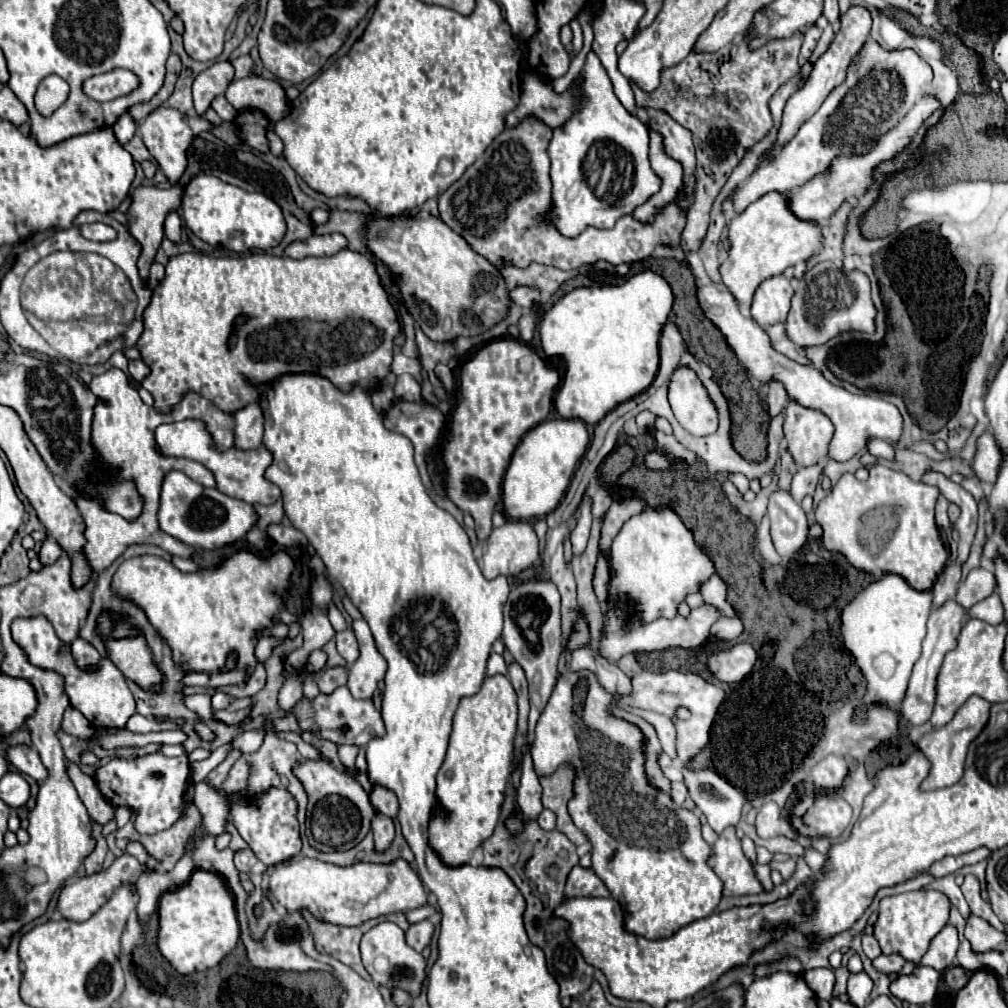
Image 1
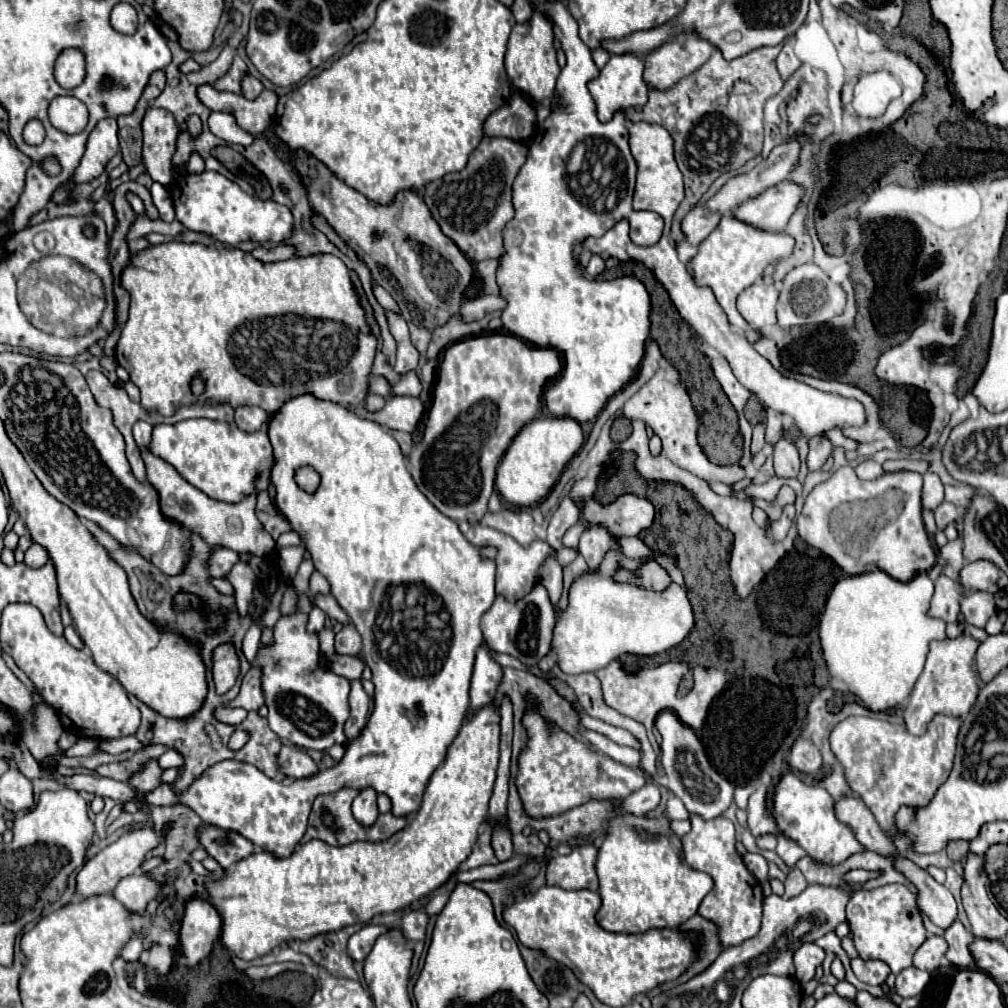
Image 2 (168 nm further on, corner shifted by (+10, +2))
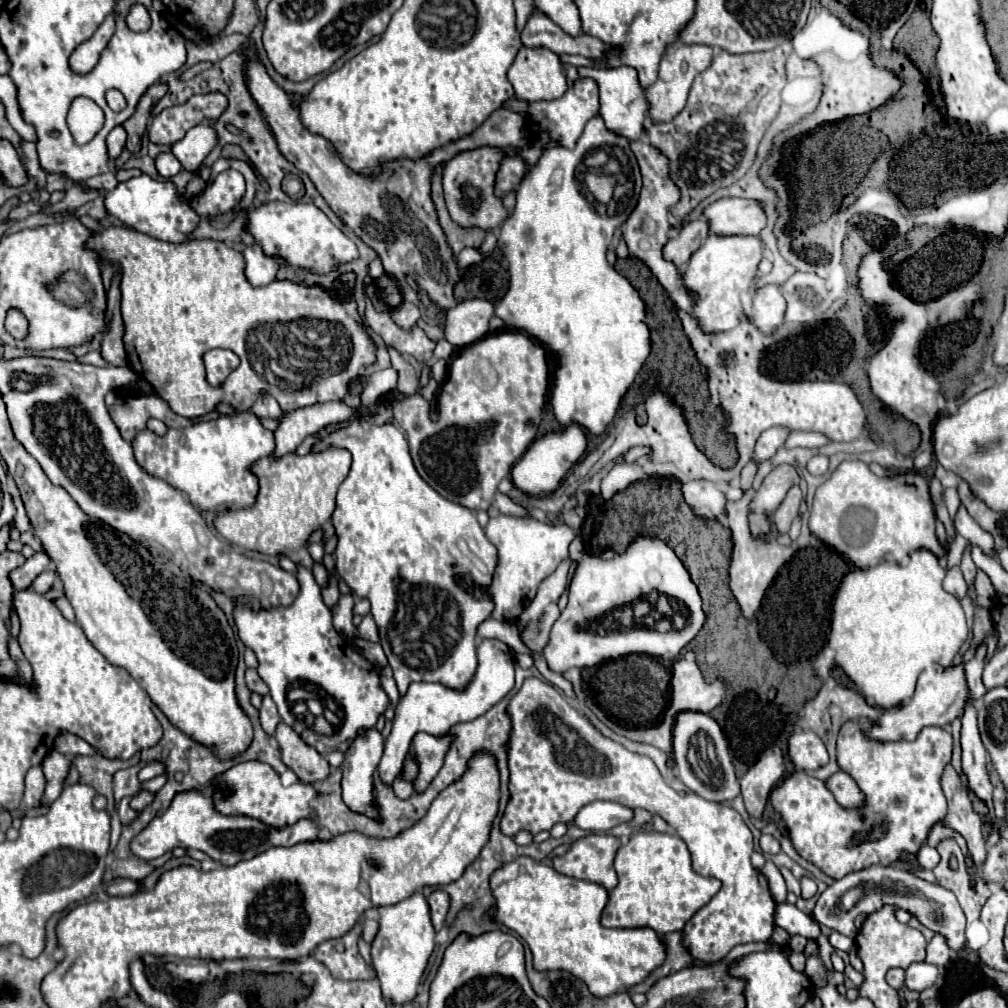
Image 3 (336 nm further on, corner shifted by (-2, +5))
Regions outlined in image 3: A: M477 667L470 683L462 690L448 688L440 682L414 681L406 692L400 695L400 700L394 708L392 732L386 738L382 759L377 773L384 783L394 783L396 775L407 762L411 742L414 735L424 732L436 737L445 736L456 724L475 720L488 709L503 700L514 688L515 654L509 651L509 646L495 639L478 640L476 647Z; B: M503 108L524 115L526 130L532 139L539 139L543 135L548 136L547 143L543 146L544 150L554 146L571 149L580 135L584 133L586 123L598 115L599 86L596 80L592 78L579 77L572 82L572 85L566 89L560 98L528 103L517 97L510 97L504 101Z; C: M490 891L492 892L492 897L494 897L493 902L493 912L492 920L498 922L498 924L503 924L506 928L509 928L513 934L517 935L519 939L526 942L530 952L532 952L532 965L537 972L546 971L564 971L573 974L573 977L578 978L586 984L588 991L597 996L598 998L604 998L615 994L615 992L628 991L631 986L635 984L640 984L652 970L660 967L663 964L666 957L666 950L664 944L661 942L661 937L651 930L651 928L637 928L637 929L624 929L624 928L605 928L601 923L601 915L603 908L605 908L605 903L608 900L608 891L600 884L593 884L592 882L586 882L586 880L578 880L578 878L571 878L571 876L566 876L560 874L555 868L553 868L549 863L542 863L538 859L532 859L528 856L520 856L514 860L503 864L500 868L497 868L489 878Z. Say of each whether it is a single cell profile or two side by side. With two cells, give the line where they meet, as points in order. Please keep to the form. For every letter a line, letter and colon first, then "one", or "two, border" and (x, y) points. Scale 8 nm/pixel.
A: one
B: one
C: one

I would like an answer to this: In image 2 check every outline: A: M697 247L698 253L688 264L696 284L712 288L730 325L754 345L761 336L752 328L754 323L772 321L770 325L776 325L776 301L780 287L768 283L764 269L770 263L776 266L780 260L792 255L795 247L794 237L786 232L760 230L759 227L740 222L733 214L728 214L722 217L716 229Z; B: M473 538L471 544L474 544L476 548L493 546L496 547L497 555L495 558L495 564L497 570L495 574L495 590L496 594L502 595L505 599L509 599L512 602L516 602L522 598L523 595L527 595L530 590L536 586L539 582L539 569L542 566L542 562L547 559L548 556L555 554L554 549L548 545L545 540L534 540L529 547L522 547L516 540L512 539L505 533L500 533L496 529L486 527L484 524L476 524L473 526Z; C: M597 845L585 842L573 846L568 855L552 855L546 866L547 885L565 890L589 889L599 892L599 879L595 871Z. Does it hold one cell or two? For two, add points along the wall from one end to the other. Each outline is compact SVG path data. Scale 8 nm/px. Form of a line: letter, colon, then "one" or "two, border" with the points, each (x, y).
A: two, border (764, 278), (755, 280), (736, 298), (736, 307), (739, 314), (751, 327)
B: one
C: one

